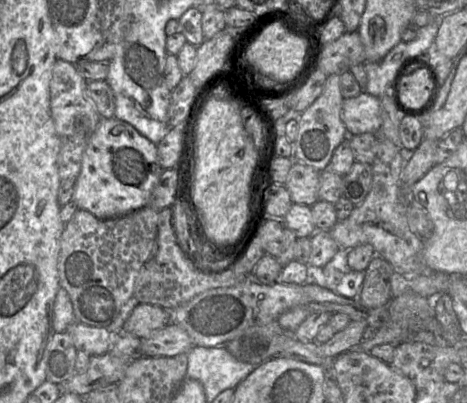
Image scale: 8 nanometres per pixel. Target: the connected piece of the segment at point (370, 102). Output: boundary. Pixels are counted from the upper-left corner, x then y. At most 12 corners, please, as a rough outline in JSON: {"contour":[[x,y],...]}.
{"contour":[[362,91],[344,99],[348,135],[377,133],[380,98]]}

